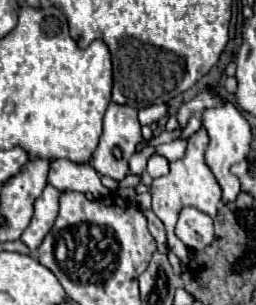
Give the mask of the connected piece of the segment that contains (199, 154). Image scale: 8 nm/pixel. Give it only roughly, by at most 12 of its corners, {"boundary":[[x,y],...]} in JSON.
{"boundary":[[208,132],[188,138],[184,158],[150,186],[168,247],[189,263],[174,232],[180,208],[214,218],[220,186],[204,162]]}

